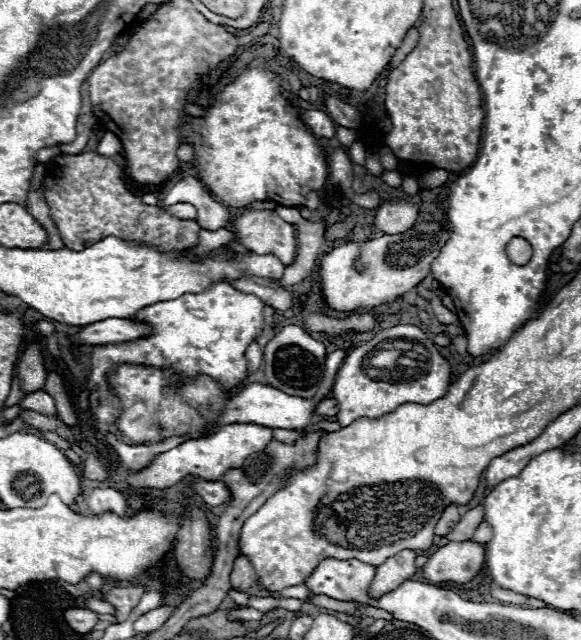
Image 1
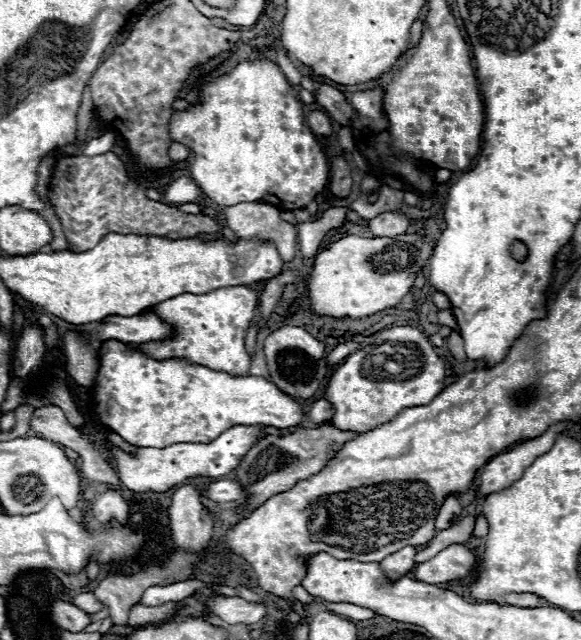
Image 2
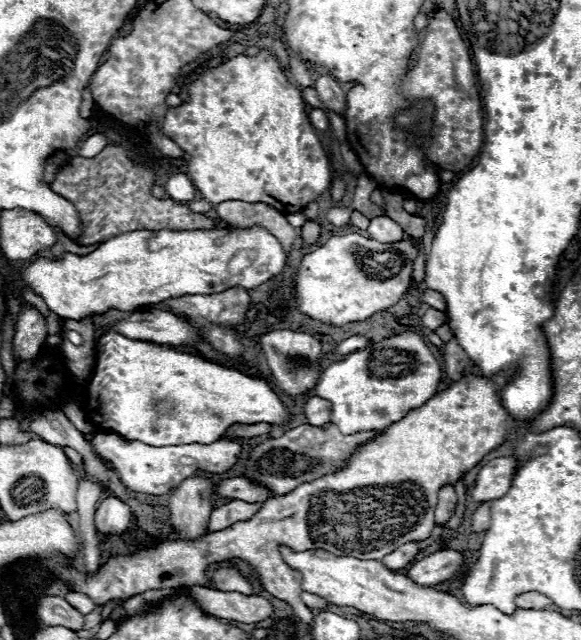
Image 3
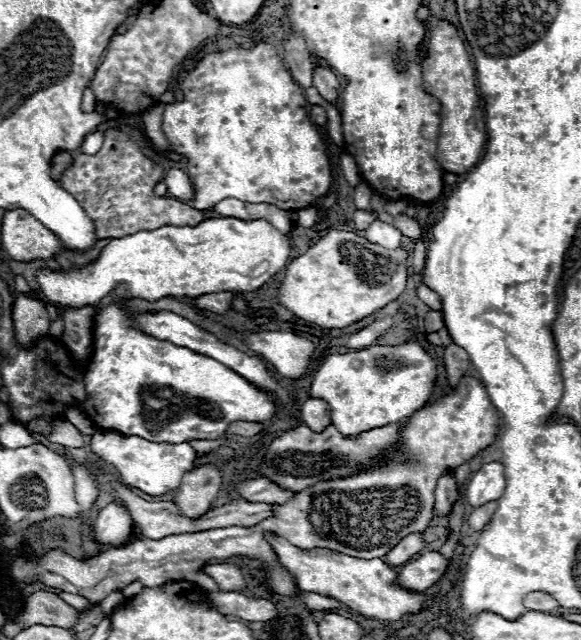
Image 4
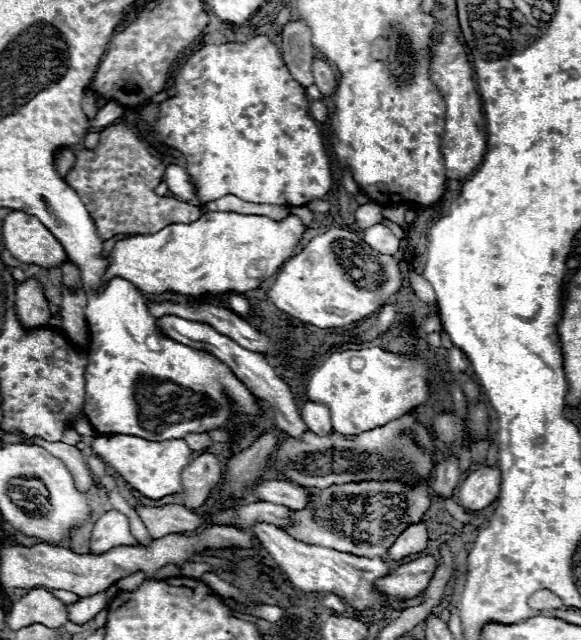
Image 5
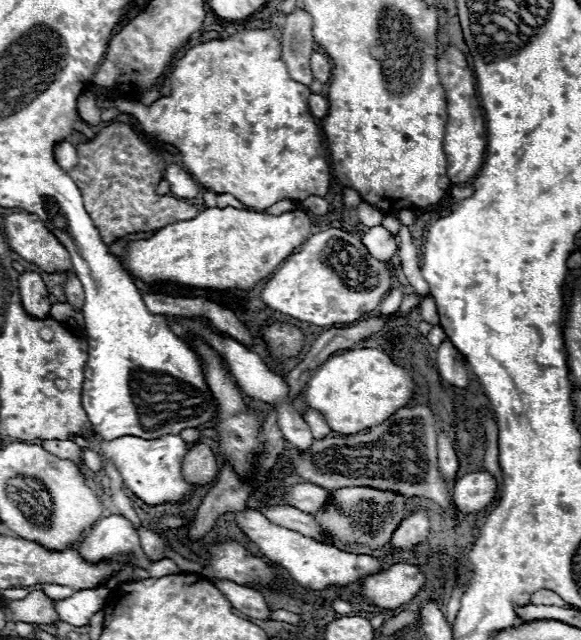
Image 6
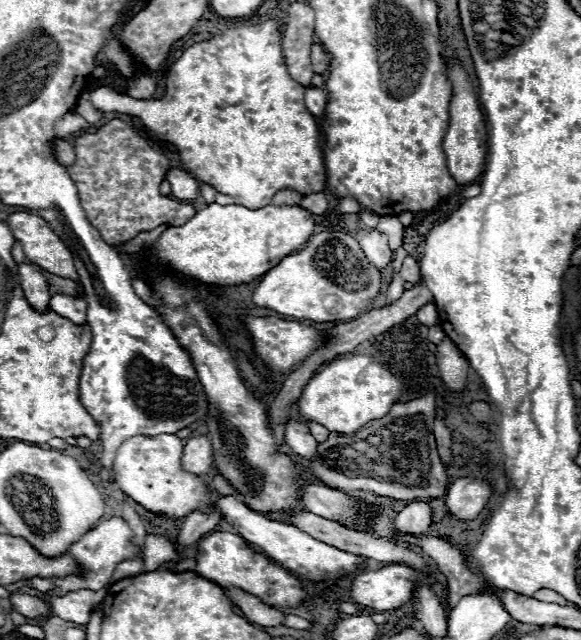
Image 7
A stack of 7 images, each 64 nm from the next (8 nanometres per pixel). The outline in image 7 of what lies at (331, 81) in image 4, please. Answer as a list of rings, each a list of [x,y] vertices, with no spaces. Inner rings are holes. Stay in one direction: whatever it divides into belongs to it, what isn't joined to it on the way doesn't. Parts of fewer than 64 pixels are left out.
[[[318,42],[312,44],[310,58],[312,58],[312,68],[314,68],[314,72],[324,74],[324,72],[328,70],[328,54],[324,52],[324,48],[322,48]]]

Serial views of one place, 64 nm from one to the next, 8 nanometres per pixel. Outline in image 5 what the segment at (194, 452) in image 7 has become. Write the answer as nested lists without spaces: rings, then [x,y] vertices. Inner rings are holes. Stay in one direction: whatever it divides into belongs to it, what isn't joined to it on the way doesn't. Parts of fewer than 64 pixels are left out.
[[[208,450],[194,454],[188,466],[182,470],[186,508],[200,508],[210,496],[210,490],[220,482],[220,478],[222,470],[214,454],[210,454]]]

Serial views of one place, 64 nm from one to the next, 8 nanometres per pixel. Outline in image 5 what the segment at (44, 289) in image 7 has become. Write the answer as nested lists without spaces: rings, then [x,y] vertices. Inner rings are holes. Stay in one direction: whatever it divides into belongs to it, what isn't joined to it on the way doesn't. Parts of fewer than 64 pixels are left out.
[[[28,278],[16,288],[16,310],[20,322],[26,328],[44,326],[50,322],[52,312],[48,308],[48,300],[44,296],[44,288],[36,278]]]

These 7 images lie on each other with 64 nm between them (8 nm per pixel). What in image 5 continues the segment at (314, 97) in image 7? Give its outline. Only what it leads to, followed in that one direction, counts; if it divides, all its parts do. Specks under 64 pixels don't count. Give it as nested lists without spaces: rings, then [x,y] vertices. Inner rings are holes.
[[[314,100],[314,102],[310,102],[310,114],[312,114],[312,118],[314,118],[314,120],[324,122],[324,120],[328,118],[328,108],[326,108],[326,104],[324,104],[324,102]]]

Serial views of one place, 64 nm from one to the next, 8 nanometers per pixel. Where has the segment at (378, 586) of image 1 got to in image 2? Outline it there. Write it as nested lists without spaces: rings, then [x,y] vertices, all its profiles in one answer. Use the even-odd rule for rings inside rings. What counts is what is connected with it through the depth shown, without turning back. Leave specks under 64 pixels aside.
[[[404,546],[402,550],[386,556],[380,566],[384,570],[384,574],[390,578],[390,580],[396,580],[400,576],[404,576],[406,572],[410,572],[414,568],[414,554],[416,554],[416,548],[414,546]]]

